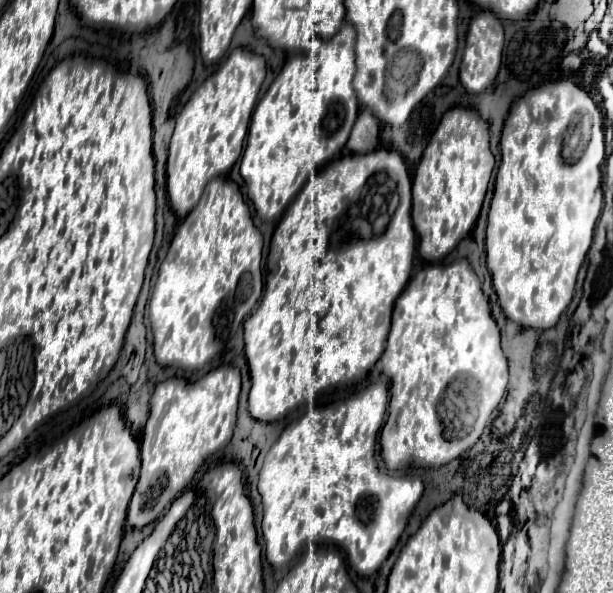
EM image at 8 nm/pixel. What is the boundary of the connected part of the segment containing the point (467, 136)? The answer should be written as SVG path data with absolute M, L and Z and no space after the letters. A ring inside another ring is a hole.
M451 108L449 112L445 112L435 134L429 140L429 146L423 152L421 164L419 164L415 180L413 180L411 216L413 216L415 232L419 236L419 256L421 258L425 258L427 262L443 260L473 230L473 226L479 218L483 200L485 200L485 192L487 192L487 184L491 180L493 166L495 166L495 158L489 148L487 122L481 120L481 116L471 108Z

